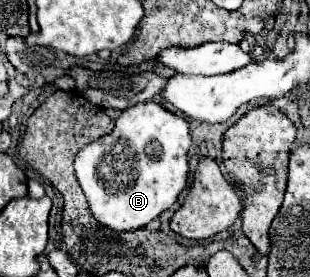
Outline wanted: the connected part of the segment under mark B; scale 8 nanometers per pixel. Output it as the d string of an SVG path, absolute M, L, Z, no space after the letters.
M156 102L122 110L114 130L84 146L74 162L92 216L116 232L144 228L150 220L168 210L186 188L190 144L190 126L184 116Z

